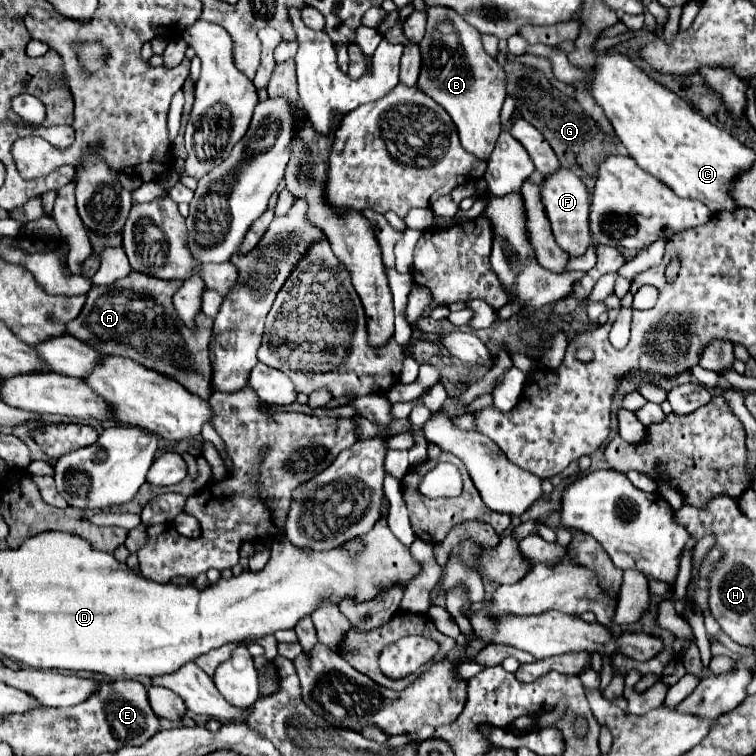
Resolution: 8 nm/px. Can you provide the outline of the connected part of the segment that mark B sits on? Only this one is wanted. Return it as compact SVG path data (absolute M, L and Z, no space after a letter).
M428 7L426 35L420 41L422 73L418 87L438 101L454 119L462 147L476 157L488 159L500 135L500 111L506 97L506 71L492 59L480 41L480 33L454 9Z

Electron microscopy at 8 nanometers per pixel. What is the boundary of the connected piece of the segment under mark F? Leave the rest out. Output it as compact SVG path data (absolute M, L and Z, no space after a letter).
M560 169L558 173L550 175L542 185L542 203L546 207L556 243L572 257L580 257L590 247L590 227L588 227L588 213L590 213L590 195L582 179L570 169Z

